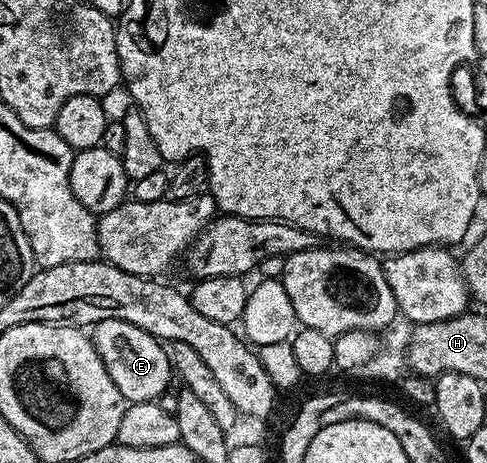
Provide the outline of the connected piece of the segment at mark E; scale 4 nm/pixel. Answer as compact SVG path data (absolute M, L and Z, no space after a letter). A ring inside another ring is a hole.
M109 319L108 321L93 324L92 338L94 348L100 353L100 361L104 361L104 369L108 369L108 377L112 377L116 389L120 389L120 393L129 402L139 403L149 399L156 401L168 391L171 386L169 385L170 379L172 380L170 358L166 356L166 347L153 335L149 335L148 332L136 325L128 325L128 321Z

